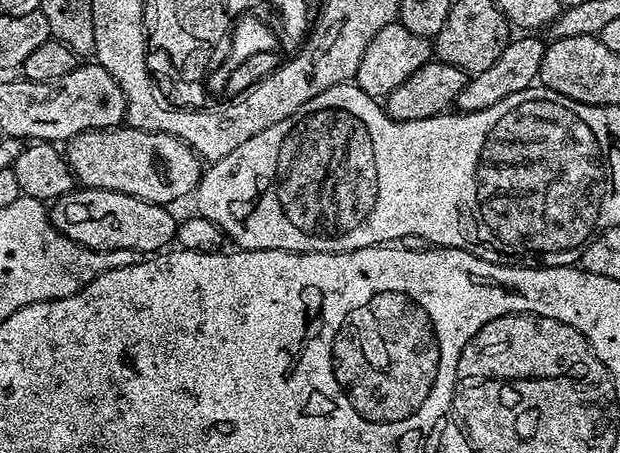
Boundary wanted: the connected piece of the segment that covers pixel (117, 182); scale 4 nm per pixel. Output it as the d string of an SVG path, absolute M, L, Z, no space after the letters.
M131 126L78 134L67 141L66 155L70 170L83 187L114 190L165 206L172 206L183 196L191 197L202 175L201 157L184 140L165 132L147 132Z

